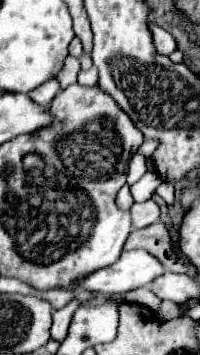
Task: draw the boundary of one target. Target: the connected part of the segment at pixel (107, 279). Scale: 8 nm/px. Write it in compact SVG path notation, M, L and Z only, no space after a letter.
M124 251L114 265L96 269L96 273L90 273L88 277L80 277L80 281L76 281L76 289L104 295L128 293L150 285L164 273L164 265L160 265L160 261L156 261L156 257L152 257L148 251Z

